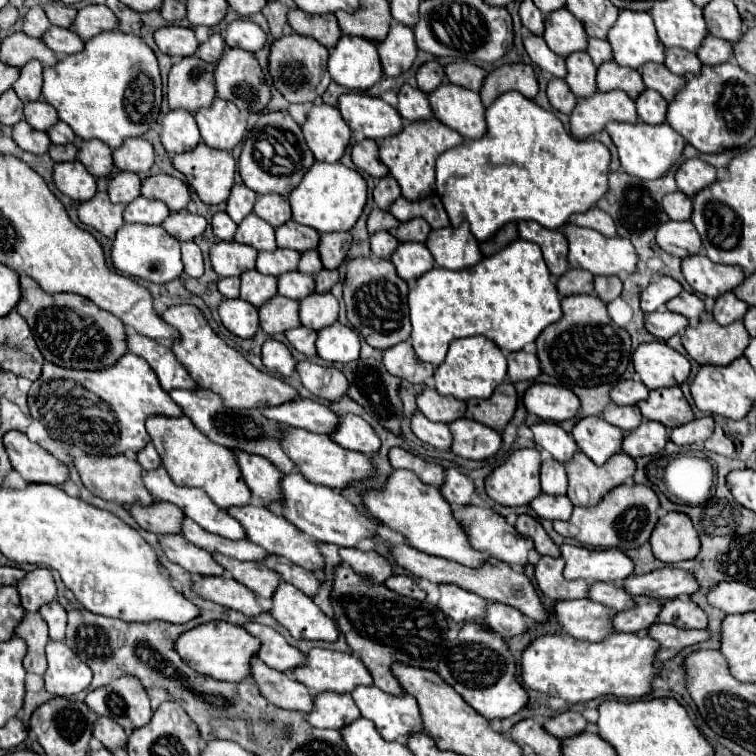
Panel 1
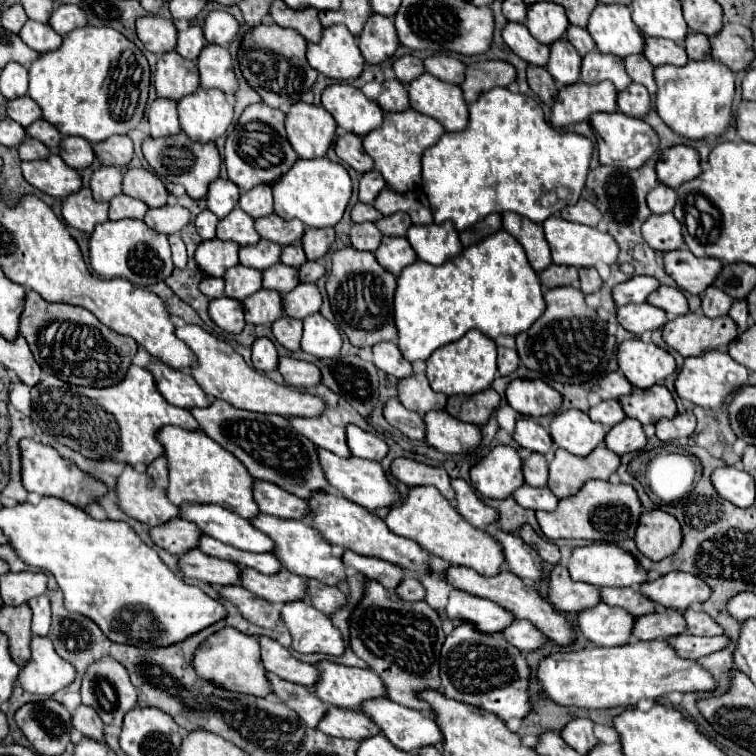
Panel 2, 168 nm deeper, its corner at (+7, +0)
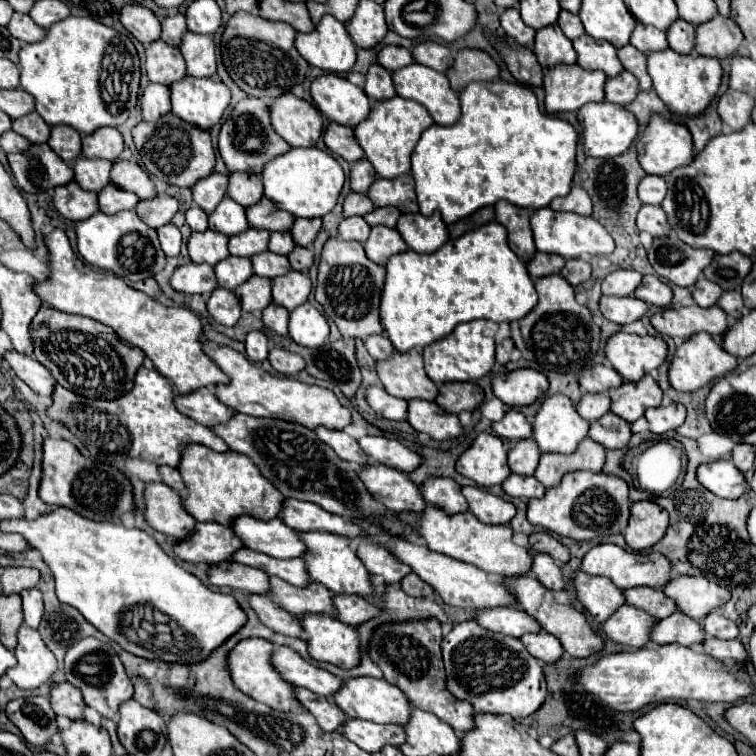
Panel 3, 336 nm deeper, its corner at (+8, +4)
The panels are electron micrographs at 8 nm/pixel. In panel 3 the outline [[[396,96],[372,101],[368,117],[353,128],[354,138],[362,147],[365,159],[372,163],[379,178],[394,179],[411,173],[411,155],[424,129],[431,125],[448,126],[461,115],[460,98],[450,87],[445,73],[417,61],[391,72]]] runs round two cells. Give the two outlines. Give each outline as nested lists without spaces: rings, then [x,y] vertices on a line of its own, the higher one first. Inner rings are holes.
[[[414,61],[411,65],[394,70],[391,72],[391,76],[396,95],[424,105],[428,113],[430,113],[434,124],[448,126],[456,123],[460,118],[460,98],[450,87],[450,82],[445,73],[434,71],[434,69]]]
[[[396,95],[381,101],[372,101],[368,117],[353,128],[354,138],[362,147],[365,159],[372,163],[379,178],[394,179],[411,173],[411,155],[424,129],[435,125],[426,107]]]

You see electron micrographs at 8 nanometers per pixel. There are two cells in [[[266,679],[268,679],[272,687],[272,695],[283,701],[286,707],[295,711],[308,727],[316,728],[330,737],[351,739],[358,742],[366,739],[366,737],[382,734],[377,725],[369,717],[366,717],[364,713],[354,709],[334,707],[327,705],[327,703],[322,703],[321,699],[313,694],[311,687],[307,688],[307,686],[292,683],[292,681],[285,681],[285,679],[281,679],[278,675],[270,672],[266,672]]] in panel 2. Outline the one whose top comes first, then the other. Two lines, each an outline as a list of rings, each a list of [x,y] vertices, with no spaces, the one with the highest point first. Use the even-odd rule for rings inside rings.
[[[266,672],[266,679],[272,687],[272,695],[283,701],[286,707],[295,711],[308,727],[315,729],[319,720],[330,708],[327,703],[322,703],[321,699],[313,694],[311,687],[307,688],[292,681],[285,681],[270,672]]]
[[[330,706],[325,716],[319,720],[316,729],[330,737],[351,739],[358,742],[366,737],[382,734],[377,725],[364,713],[334,706]]]

